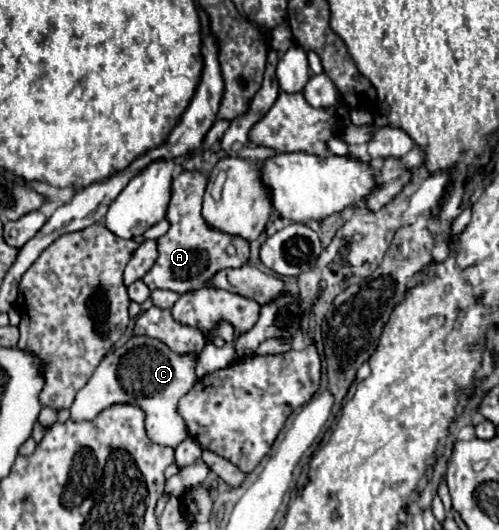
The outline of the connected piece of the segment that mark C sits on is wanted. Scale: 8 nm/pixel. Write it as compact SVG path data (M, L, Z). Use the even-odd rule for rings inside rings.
M134 335L122 347L112 349L108 355L104 355L90 381L76 393L76 399L70 407L70 419L94 419L100 411L112 405L132 403L146 415L144 423L150 441L166 447L178 447L188 437L188 429L182 417L176 413L176 405L180 397L184 397L198 381L194 367L196 355L180 355L160 339Z

